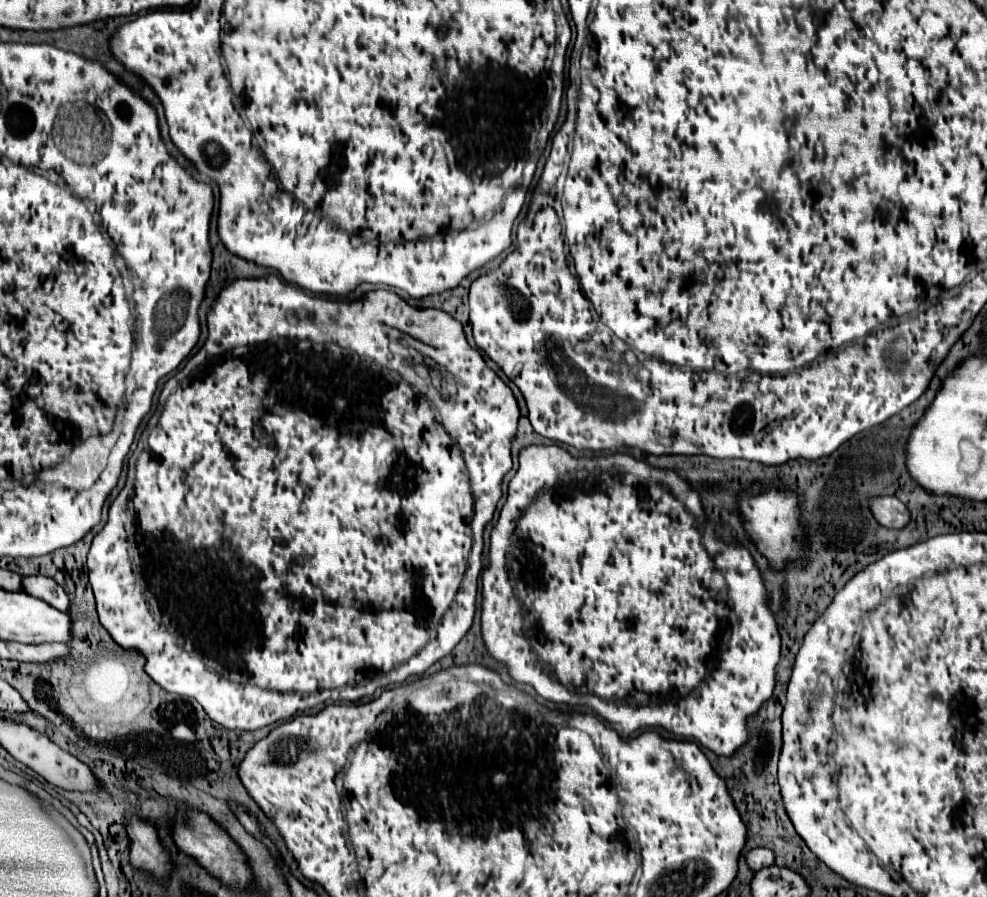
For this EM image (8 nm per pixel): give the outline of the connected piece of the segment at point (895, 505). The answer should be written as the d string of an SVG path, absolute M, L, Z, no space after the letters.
M881 496L881 498L871 500L871 504L873 504L871 506L873 516L885 528L903 528L911 520L907 506L895 496Z

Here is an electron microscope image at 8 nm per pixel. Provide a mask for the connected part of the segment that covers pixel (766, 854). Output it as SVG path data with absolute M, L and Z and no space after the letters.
M755 848L747 854L747 864L751 870L761 870L761 868L767 868L767 866L773 866L775 864L775 852L769 850L769 848Z

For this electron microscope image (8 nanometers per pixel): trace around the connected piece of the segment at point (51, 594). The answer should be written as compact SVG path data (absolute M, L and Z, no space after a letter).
M25 576L23 586L25 586L27 594L45 600L47 604L51 604L53 608L57 608L61 612L65 612L69 608L67 592L63 590L63 586L59 586L49 576Z

